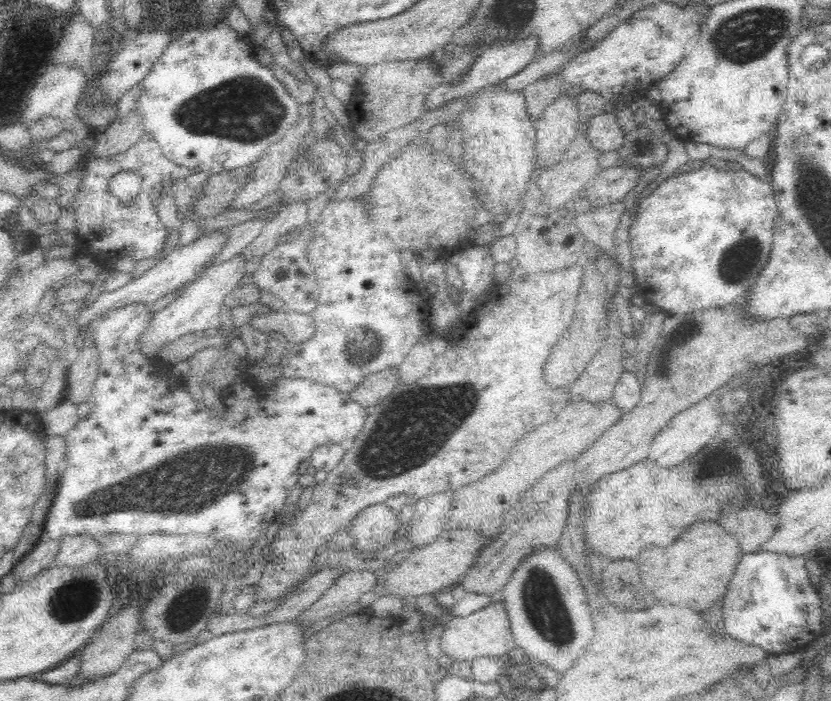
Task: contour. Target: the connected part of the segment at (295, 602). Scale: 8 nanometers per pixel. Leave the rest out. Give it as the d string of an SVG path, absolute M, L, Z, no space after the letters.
M324 567L313 576L310 576L295 590L288 590L286 598L276 606L274 610L262 614L262 616L248 616L248 614L224 614L218 616L220 622L213 622L208 625L211 634L224 635L230 633L230 630L247 631L251 628L268 626L276 623L294 622L296 616L300 616L304 610L308 610L315 602L328 590L336 584L340 578L342 570L332 570Z

